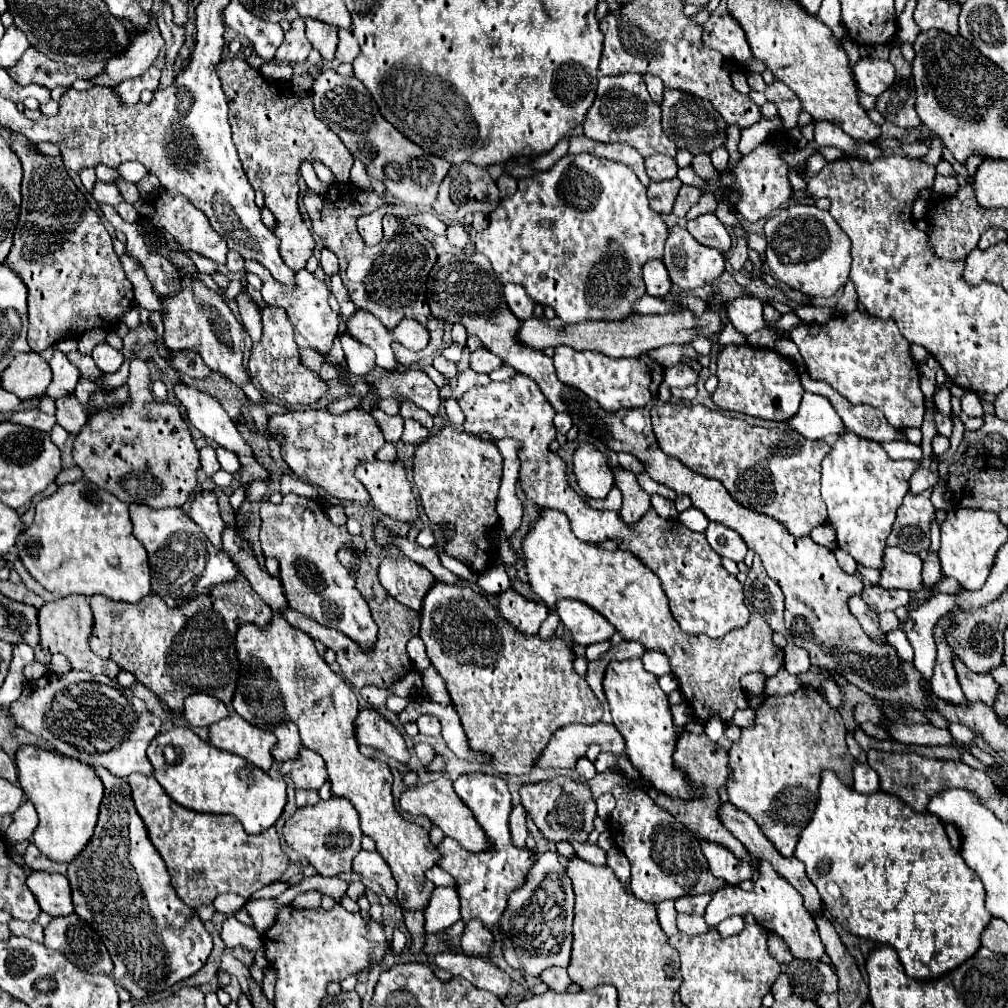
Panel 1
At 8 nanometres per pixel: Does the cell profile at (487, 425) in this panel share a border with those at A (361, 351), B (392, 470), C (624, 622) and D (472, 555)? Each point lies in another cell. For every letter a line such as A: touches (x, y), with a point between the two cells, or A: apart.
A: apart
B: apart
C: touches (668, 601)
D: touches (471, 433)

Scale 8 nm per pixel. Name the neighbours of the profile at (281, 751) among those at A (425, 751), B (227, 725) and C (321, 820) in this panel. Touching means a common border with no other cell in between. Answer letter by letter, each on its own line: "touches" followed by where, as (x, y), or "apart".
A: apart
B: touches (273, 745)
C: apart

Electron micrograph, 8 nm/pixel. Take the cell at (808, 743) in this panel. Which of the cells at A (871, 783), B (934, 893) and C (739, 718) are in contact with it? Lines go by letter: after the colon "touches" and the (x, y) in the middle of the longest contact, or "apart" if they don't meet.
A: touches (852, 775)
B: touches (818, 800)
C: touches (752, 724)

